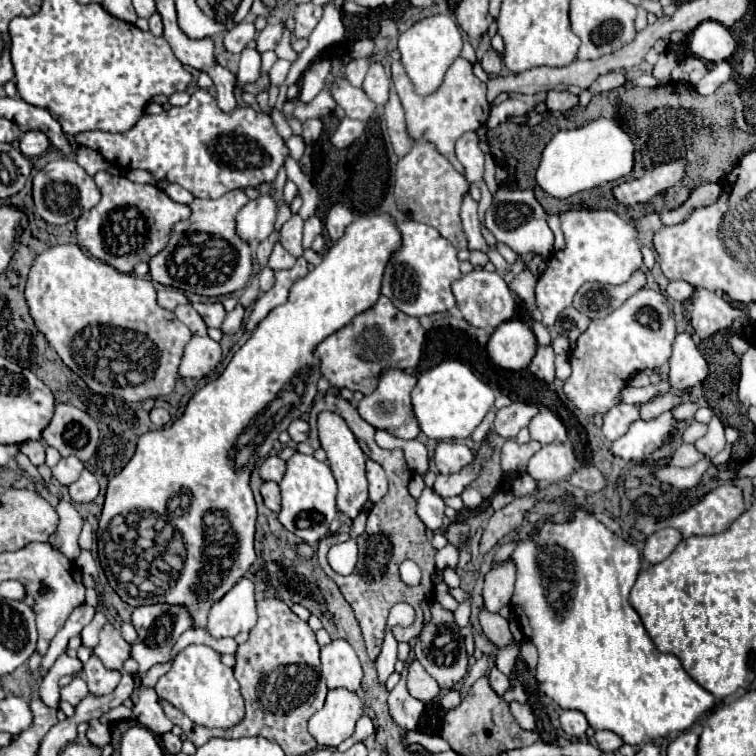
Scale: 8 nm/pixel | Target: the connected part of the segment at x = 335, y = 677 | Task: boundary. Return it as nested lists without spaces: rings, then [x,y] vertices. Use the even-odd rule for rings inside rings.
[[[331,640],[321,648],[321,674],[327,680],[327,688],[359,690],[363,672],[359,658],[347,640]]]

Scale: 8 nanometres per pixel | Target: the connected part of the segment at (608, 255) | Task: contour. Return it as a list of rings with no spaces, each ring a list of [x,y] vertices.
[[[571,210],[561,214],[561,228],[565,234],[565,250],[555,252],[547,262],[547,270],[537,280],[537,306],[543,314],[543,326],[553,326],[557,314],[571,306],[575,292],[585,282],[623,284],[635,270],[643,266],[639,244],[635,242],[635,228],[611,210]]]

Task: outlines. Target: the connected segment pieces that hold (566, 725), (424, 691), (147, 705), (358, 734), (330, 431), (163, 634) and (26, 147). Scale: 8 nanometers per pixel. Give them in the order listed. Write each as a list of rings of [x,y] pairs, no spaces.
[[[563,710],[559,720],[561,720],[561,728],[563,728],[565,734],[569,734],[569,736],[581,738],[581,736],[585,736],[585,730],[589,728],[585,716],[583,716],[581,712],[575,712],[575,710]]]
[[[413,660],[407,670],[407,690],[413,698],[421,702],[431,702],[439,694],[439,684],[427,674],[419,660]]]
[[[141,686],[139,702],[133,706],[133,718],[141,726],[147,726],[153,734],[165,734],[165,732],[171,732],[173,728],[171,720],[167,720],[167,716],[163,714],[163,708],[157,702],[157,694],[151,688]]]
[[[361,716],[361,718],[359,718],[359,722],[357,722],[357,728],[355,728],[355,732],[353,732],[353,736],[351,736],[351,738],[347,738],[343,744],[339,744],[339,746],[337,746],[337,750],[339,750],[339,752],[345,752],[345,750],[347,750],[347,748],[351,748],[353,744],[363,742],[365,738],[369,738],[373,732],[375,732],[375,728],[373,728],[371,718],[369,718],[369,716]]]
[[[321,412],[317,418],[317,426],[319,426],[319,440],[321,440],[321,448],[327,452],[327,460],[331,464],[333,476],[337,480],[339,486],[339,494],[337,494],[337,508],[341,514],[355,518],[365,502],[367,502],[367,478],[365,478],[365,462],[367,456],[363,454],[363,450],[359,448],[353,432],[349,430],[347,422],[337,416],[335,412]]]
[[[153,604],[153,606],[139,606],[131,614],[131,624],[137,630],[139,642],[131,644],[131,658],[137,660],[139,664],[139,680],[149,672],[151,666],[155,664],[165,664],[171,658],[171,650],[177,642],[177,638],[191,628],[191,616],[187,608],[181,606],[169,606],[169,604]]]
[[[25,132],[19,140],[19,148],[21,148],[23,156],[27,156],[27,158],[41,156],[49,148],[49,144],[51,142],[43,132]]]

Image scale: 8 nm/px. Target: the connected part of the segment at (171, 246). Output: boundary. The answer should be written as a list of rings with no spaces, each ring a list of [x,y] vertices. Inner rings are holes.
[[[231,190],[221,198],[215,198],[215,200],[197,198],[193,204],[189,204],[193,208],[193,216],[189,220],[179,222],[173,228],[173,236],[171,236],[169,244],[157,256],[153,256],[149,260],[151,280],[159,282],[163,286],[173,286],[183,292],[193,292],[193,294],[209,296],[209,298],[219,298],[219,296],[241,292],[251,278],[251,248],[237,236],[235,216],[247,202],[249,202],[249,198],[245,196],[243,190]]]

